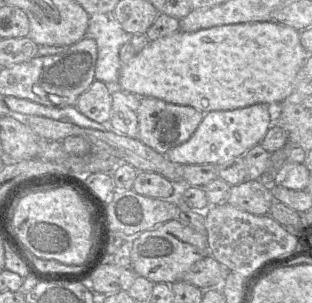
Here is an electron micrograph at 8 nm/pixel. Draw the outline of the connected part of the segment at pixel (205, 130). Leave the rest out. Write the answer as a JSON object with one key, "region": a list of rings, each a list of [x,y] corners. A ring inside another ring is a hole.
{"region":[[[258,103],[233,110],[207,112],[196,131],[186,142],[170,149],[164,155],[171,162],[180,165],[220,165],[233,158],[244,156],[252,147],[260,144],[274,123],[274,110],[274,105]]]}

